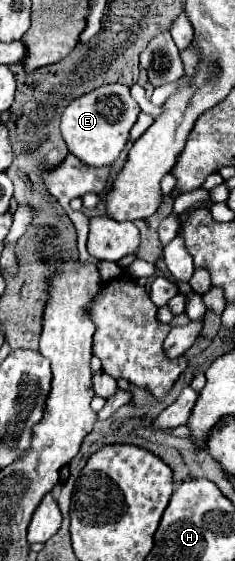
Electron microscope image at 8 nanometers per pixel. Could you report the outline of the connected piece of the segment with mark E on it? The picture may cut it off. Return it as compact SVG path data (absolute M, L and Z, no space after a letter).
M111 83L75 99L61 117L61 133L69 151L89 167L111 165L119 159L129 141L129 131L137 121L139 105L129 95L129 87Z

